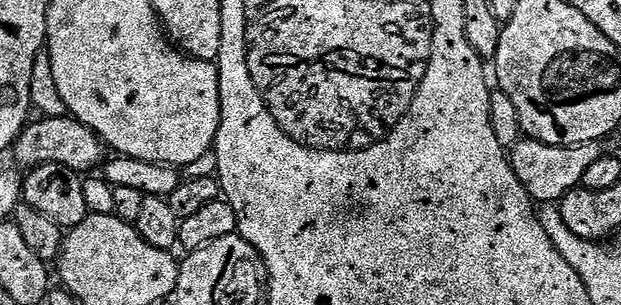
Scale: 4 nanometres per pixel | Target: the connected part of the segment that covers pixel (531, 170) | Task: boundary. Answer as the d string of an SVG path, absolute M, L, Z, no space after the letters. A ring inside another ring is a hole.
M530 136L516 142L510 149L510 160L514 175L522 183L533 202L560 202L571 189L577 188L586 175L586 167L594 163L602 155L602 145L599 141L591 141L585 145L547 145L536 141Z

